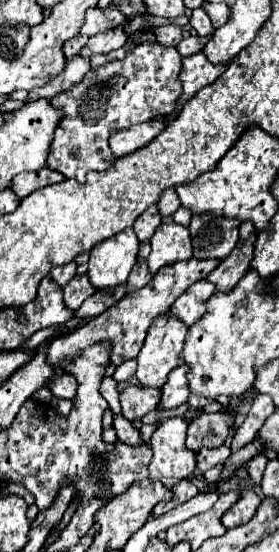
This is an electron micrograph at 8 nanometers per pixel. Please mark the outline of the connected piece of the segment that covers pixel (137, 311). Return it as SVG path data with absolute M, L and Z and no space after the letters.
M188 259L188 261L178 261L178 263L172 263L168 267L162 267L152 279L148 285L144 285L142 289L138 291L132 291L128 293L124 299L120 299L116 305L112 305L110 309L106 309L102 315L90 319L86 325L62 335L62 337L56 337L50 341L48 345L48 361L54 365L54 367L60 367L64 363L66 357L76 357L80 351L88 349L92 343L98 343L98 341L112 341L112 355L110 355L110 361L114 365L120 365L124 363L126 359L134 359L140 349L142 349L142 343L144 343L144 337L146 337L146 331L150 327L150 323L160 315L160 313L166 313L172 303L180 297L182 291L186 291L192 283L200 281L200 279L206 279L210 275L210 271L214 271L218 267L220 261L214 261L214 259Z

